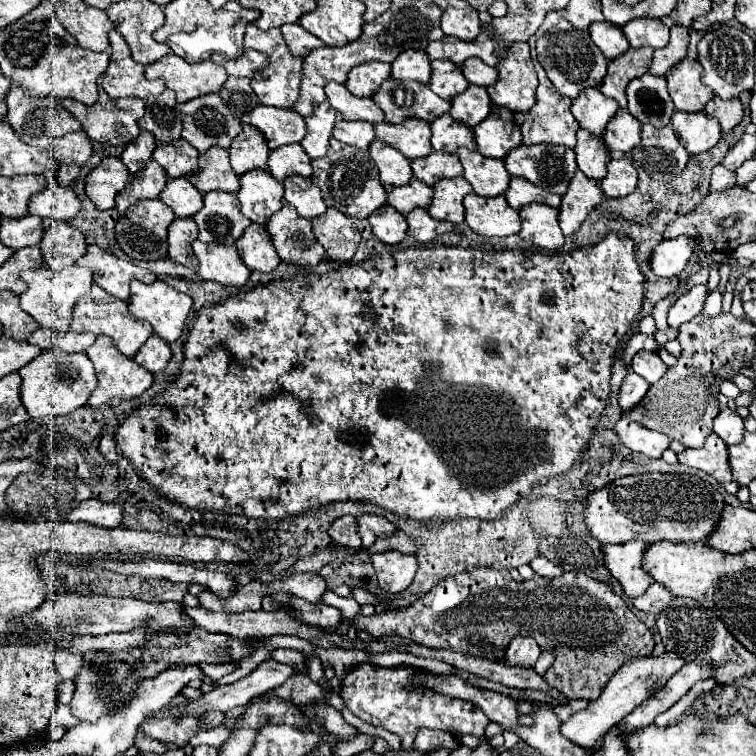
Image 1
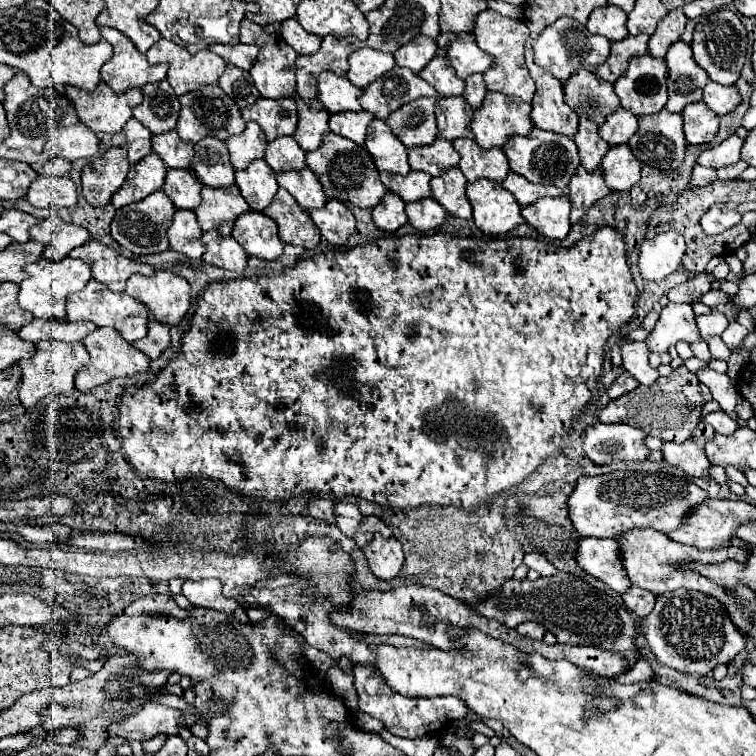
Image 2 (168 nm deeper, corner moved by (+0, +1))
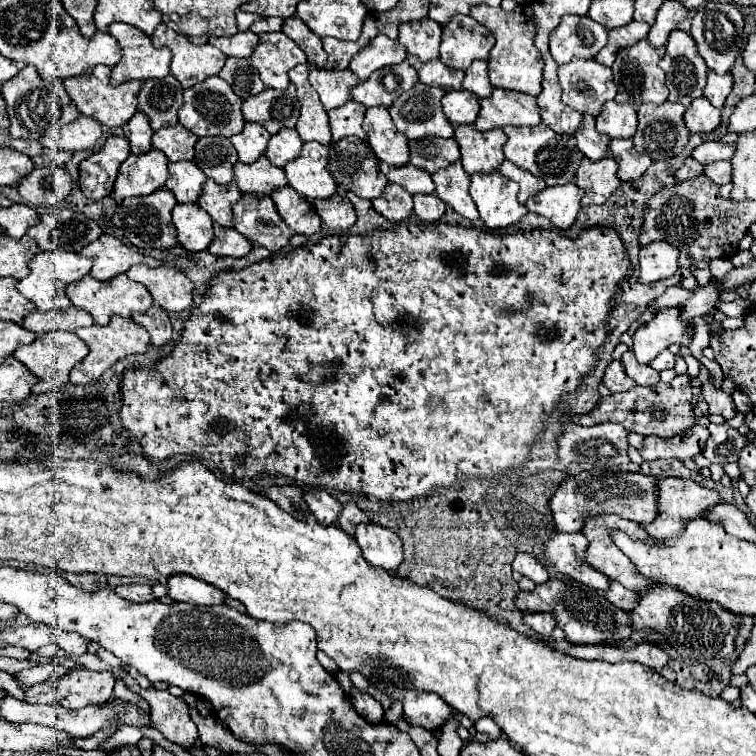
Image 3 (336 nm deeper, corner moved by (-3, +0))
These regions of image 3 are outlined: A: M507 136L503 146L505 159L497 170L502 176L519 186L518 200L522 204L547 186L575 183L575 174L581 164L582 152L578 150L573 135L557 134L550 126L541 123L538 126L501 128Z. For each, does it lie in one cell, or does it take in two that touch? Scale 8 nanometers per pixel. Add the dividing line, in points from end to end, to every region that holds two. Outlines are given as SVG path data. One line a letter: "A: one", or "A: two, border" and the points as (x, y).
A: two, border (505, 159), (531, 172), (546, 184)

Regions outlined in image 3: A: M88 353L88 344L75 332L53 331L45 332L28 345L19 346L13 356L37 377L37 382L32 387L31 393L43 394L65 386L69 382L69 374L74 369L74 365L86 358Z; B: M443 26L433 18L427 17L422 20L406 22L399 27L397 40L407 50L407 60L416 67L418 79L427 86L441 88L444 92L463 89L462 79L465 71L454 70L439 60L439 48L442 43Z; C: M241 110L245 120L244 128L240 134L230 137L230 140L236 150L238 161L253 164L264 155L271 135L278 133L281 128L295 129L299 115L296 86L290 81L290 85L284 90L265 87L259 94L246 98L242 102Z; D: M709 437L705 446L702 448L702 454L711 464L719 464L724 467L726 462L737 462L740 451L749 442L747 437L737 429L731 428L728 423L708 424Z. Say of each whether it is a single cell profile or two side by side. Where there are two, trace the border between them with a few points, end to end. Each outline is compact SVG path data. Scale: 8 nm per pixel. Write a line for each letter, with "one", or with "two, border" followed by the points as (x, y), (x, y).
A: one
B: two, border (407, 53), (412, 53), (422, 61), (438, 59)
C: two, border (245, 121), (255, 121), (271, 134)
D: one

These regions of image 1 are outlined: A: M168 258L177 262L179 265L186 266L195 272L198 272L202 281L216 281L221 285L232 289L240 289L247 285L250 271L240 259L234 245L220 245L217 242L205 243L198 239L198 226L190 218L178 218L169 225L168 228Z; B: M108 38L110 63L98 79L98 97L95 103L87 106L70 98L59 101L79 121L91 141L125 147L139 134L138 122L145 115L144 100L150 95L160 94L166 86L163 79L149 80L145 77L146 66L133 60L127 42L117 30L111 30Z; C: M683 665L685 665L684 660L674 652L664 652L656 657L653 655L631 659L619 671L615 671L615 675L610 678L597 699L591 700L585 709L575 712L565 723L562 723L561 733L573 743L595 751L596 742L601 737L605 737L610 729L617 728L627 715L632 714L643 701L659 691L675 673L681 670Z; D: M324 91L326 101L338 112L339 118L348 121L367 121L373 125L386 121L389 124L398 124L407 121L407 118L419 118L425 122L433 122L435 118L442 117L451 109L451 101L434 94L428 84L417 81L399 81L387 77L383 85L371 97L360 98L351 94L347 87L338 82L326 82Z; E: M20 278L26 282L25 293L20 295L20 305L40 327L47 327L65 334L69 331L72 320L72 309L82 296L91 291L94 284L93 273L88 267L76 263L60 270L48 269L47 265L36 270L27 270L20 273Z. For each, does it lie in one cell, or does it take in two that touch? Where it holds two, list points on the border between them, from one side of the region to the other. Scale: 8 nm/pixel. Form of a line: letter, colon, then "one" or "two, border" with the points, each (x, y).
A: two, border (197, 239), (191, 243), (191, 248), (197, 262), (198, 271)
B: two, border (98, 85), (111, 98), (117, 99), (134, 96), (143, 100)
C: one
D: two, border (371, 97), (372, 101), (382, 111), (384, 120)
E: one

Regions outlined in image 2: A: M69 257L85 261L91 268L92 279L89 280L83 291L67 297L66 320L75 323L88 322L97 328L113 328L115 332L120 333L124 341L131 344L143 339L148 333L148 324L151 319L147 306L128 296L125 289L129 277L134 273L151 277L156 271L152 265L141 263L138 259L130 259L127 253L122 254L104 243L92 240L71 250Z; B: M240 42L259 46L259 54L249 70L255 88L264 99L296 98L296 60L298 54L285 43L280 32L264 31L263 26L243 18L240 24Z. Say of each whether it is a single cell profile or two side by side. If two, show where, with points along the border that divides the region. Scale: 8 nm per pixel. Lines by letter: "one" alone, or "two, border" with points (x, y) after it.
A: two, border (92, 278), (99, 280), (113, 292), (124, 292)
B: one

